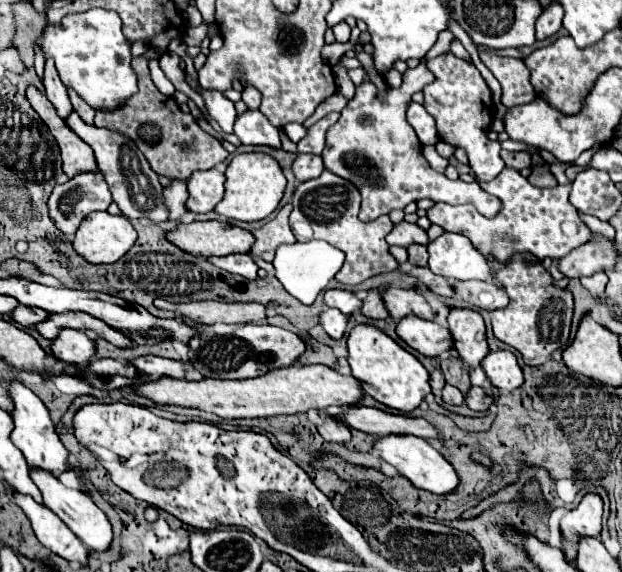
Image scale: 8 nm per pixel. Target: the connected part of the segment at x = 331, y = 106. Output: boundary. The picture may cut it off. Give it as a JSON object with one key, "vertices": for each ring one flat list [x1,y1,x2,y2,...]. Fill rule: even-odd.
{"vertices":[[335,92,331,98,327,98,327,100,315,110,313,116,309,116,309,118,305,120,305,126,309,128,309,126,313,126,317,120,321,120,327,112,341,112,345,106,347,106,347,98,345,98,341,92]]}

